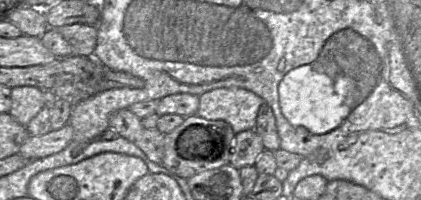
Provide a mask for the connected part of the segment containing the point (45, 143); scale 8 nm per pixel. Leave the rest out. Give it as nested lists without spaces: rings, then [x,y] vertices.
[[[67,123],[60,129],[40,136],[29,136],[21,145],[18,154],[27,160],[43,158],[63,150],[71,141],[73,128]]]

